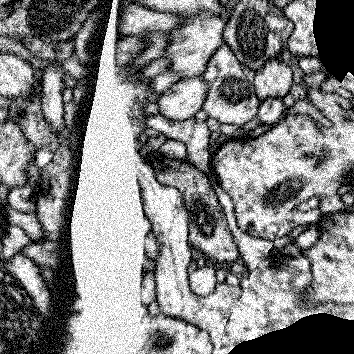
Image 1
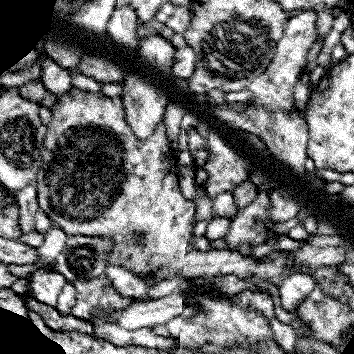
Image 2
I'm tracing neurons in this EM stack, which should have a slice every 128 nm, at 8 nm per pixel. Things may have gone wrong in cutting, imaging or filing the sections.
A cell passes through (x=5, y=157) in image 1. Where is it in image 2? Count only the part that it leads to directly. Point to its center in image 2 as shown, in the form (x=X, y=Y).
(x=90, y=294)

